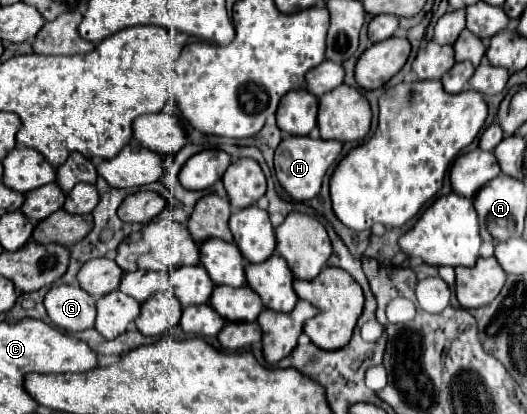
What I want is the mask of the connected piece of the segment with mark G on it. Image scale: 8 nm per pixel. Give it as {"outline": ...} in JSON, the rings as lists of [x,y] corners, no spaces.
{"outline":[[[58,285],[46,293],[44,307],[54,325],[64,331],[84,331],[94,327],[96,301],[78,285]]]}

